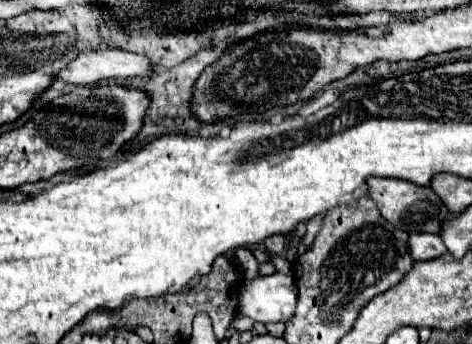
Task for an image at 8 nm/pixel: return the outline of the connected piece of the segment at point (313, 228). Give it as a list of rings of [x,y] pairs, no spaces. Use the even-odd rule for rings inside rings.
[[[319,215],[311,218],[307,222],[307,225],[306,225],[307,231],[305,236],[301,240],[301,244],[304,244],[305,246],[312,245],[322,224],[323,224],[323,216]]]

